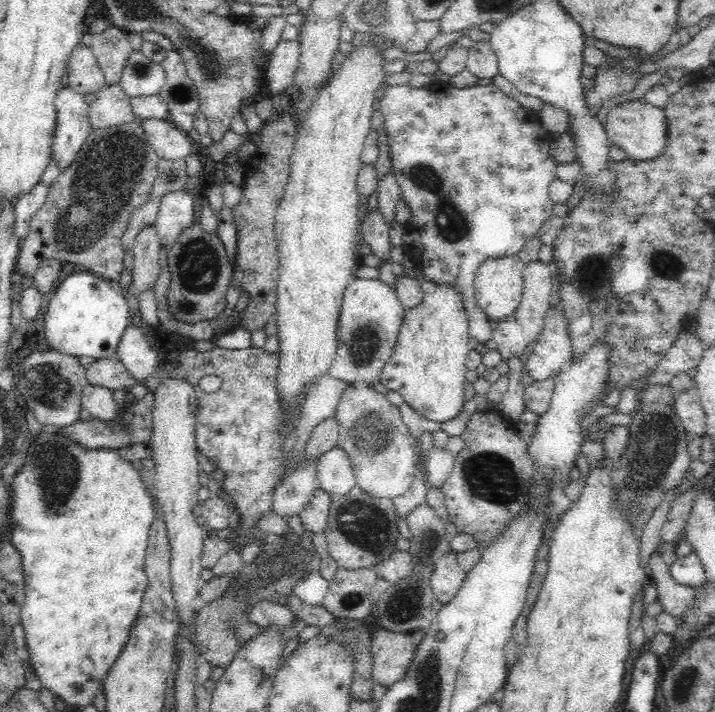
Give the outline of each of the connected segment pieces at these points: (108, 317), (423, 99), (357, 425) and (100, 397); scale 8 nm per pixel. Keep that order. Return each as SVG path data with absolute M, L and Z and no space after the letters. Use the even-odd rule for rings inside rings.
M88 270L85 272L72 271L72 273L60 280L58 284L58 287L50 295L52 299L44 316L45 338L48 346L77 357L92 356L94 360L116 357L116 347L120 342L124 329L128 326L127 298L120 294L116 288L113 288L111 282Z
M444 79L434 81L425 88L411 88L408 84L403 86L390 86L386 92L379 95L377 107L384 113L385 124L383 125L387 138L389 140L391 162L396 171L396 179L400 185L401 196L410 206L411 217L408 221L408 241L404 249L408 256L414 260L414 263L422 267L426 273L426 280L436 283L452 283L456 290L462 292L464 305L468 311L469 336L483 343L491 340L494 324L486 316L484 309L477 305L475 300L475 272L479 266L490 257L503 257L518 255L528 239L534 238L540 232L540 228L545 220L554 215L555 202L550 198L548 186L557 174L557 163L553 161L550 155L551 142L553 134L546 131L539 123L537 113L522 106L510 94L505 94L494 84L472 84L465 88L454 87L448 84Z
M366 384L350 385L344 390L334 417L338 419L337 446L349 456L356 485L375 498L404 497L414 482L417 455L398 407L389 403L382 392L378 393Z
M92 383L83 388L81 404L92 417L107 421L115 418L118 409L112 390Z

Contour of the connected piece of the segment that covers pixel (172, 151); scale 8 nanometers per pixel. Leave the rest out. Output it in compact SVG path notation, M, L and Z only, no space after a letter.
M167 118L144 119L142 128L154 153L163 160L184 160L193 154L192 142L185 131Z

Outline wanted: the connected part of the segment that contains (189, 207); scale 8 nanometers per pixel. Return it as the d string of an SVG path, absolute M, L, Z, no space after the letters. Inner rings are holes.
M166 191L159 197L155 227L160 244L167 246L194 220L194 195L190 191Z

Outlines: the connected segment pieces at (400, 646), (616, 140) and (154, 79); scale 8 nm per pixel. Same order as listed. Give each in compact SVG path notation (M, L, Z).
M378 630L371 639L373 658L372 678L380 686L392 686L406 678L408 668L420 642L423 642L424 630L408 633L394 633L390 630Z
M644 99L629 101L615 106L607 116L605 128L610 142L621 149L634 161L652 161L667 150L668 123L663 108L646 103Z
M133 51L124 67L120 84L130 98L159 94L166 83L161 63L152 62L141 52Z

